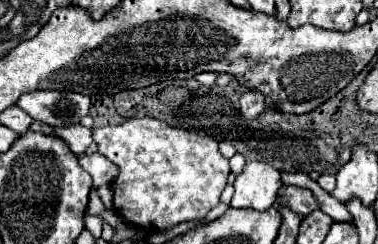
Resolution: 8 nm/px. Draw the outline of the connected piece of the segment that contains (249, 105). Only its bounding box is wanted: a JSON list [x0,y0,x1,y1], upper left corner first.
[241,90,265,120]

